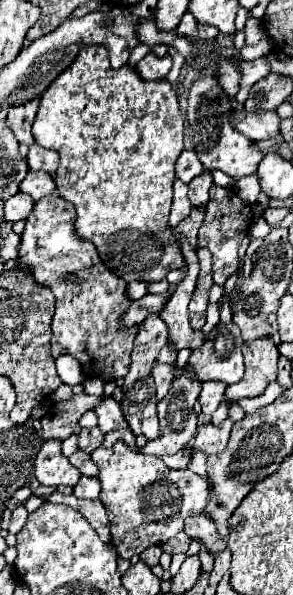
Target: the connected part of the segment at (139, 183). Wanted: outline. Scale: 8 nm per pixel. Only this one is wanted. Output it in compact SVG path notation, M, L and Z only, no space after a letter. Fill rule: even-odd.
M82 45L78 51L78 57L72 61L72 65L60 73L56 77L56 81L52 81L48 85L48 89L42 93L40 97L40 109L36 113L34 119L34 127L32 127L32 135L36 139L36 143L44 149L54 149L60 153L60 167L56 169L54 181L58 187L60 197L64 197L66 201L70 201L76 207L76 233L82 239L88 239L90 243L96 245L100 259L104 261L104 265L118 275L124 281L144 281L144 283L152 283L152 281L162 281L166 279L166 275L172 269L180 269L184 265L182 253L178 253L180 245L176 241L176 235L172 231L172 227L168 225L168 213L170 213L170 203L172 203L172 183L174 183L174 163L178 159L178 155L182 153L184 145L182 145L182 115L178 109L178 97L176 97L176 89L172 83L168 83L166 79L160 81L144 81L138 71L134 67L120 67L120 69L112 69L108 56L108 49L104 45Z

